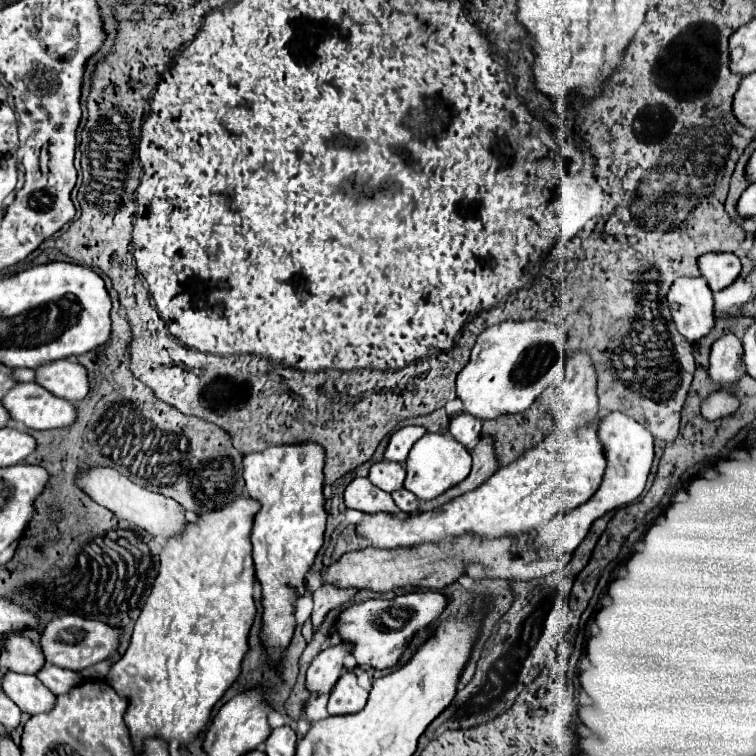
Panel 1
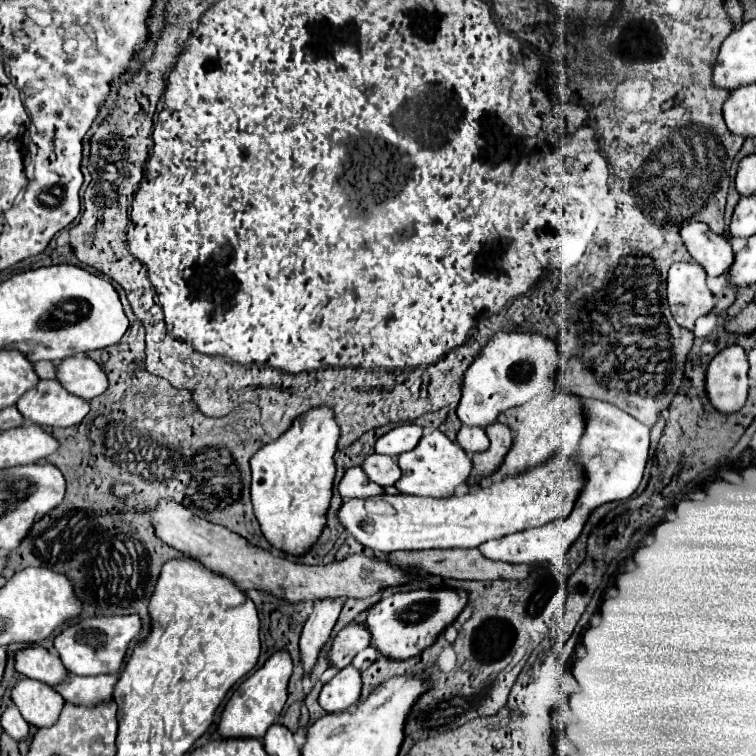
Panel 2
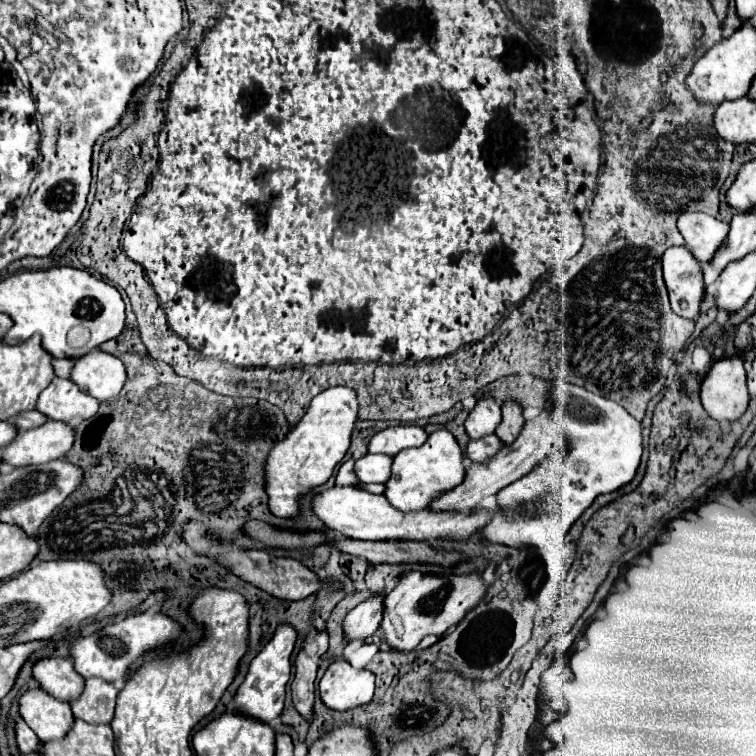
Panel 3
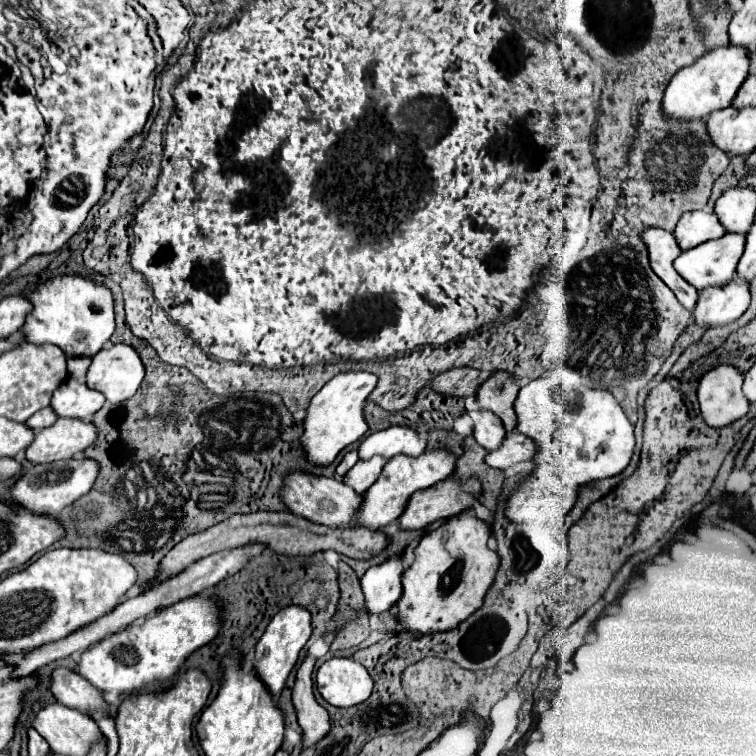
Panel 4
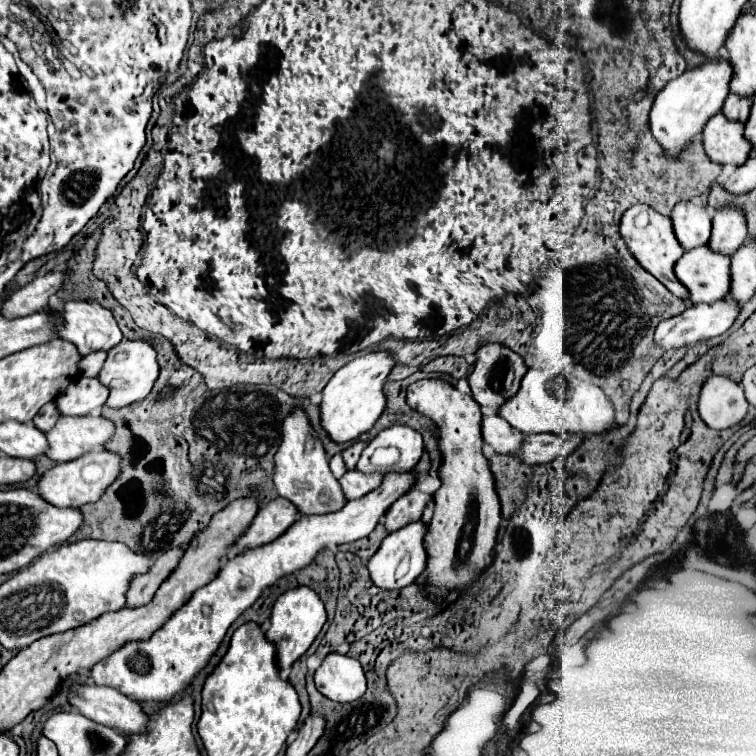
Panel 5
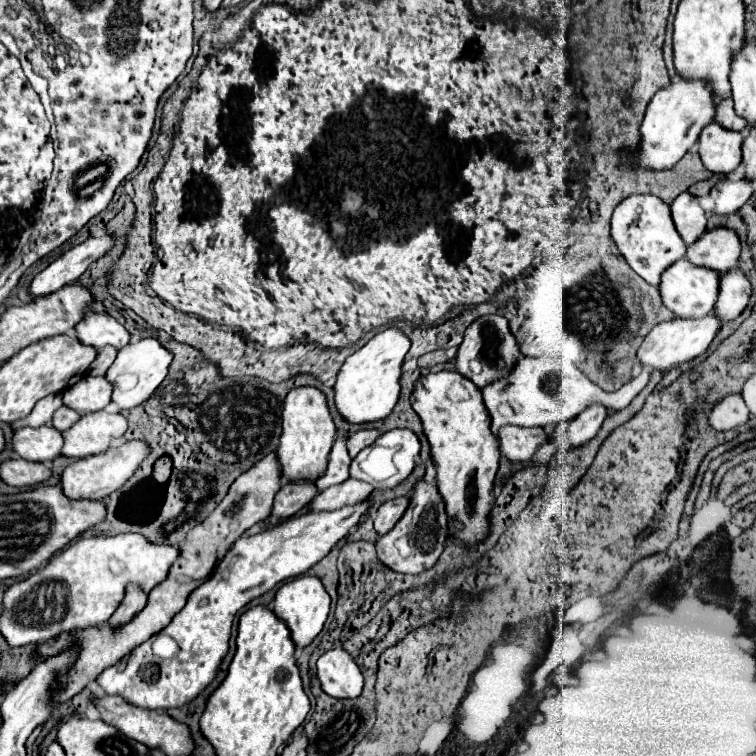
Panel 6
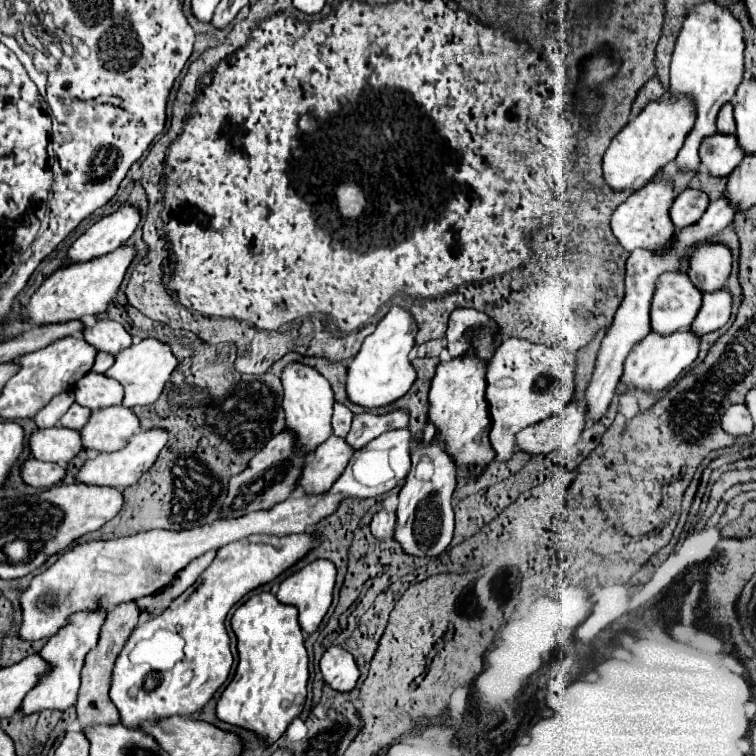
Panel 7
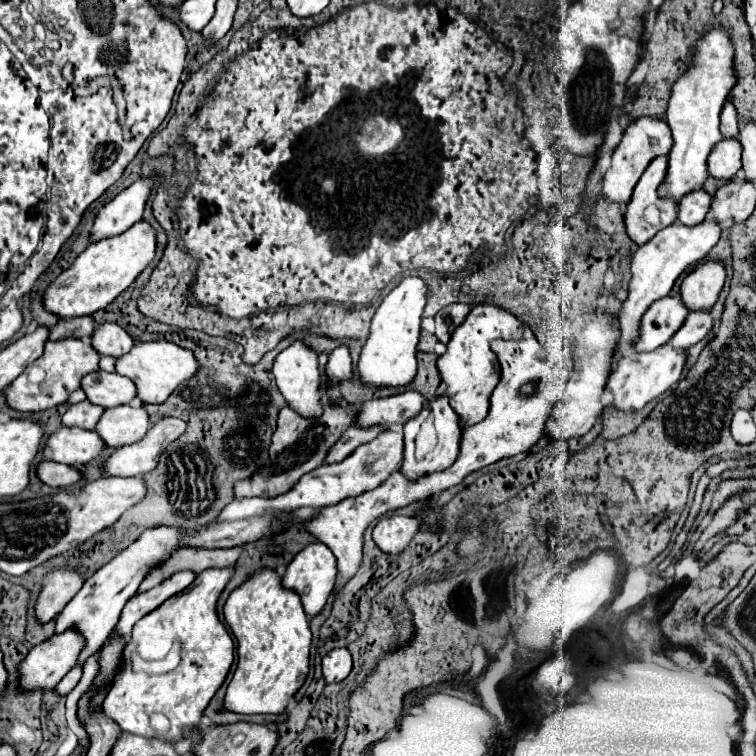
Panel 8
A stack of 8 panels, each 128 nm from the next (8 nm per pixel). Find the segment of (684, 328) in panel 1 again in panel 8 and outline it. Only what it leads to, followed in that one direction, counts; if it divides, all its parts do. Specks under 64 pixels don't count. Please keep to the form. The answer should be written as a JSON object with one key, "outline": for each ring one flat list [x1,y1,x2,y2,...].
{"outline":[[660,156,660,158,652,160,652,164,646,168,642,180,636,184,636,188,632,192,632,200,626,206,626,214,624,214,626,234,636,244,646,244,658,230,670,226,676,220,676,216,678,216,678,212,674,210,676,208,674,202,668,200,668,198,658,196,658,186,664,182,666,170,668,170,668,158,666,156]]}

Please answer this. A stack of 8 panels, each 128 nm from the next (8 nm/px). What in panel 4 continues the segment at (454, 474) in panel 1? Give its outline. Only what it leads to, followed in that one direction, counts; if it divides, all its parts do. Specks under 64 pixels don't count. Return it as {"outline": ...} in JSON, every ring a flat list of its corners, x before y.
{"outline":[[434,448,434,450,426,450,420,458,412,458,412,456,394,456,392,460,386,462,380,478,366,490,364,494,364,504,360,508,360,526,368,526,368,528,382,528,388,526,390,522,394,522,406,508,410,496,418,490,430,488,442,480,446,480,454,468,456,468,456,454,452,454,448,448]]}

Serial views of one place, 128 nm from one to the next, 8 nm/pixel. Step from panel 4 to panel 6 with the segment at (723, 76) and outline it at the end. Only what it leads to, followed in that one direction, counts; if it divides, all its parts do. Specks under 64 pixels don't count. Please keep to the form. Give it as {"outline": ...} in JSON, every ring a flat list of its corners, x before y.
{"outline":[[678,80,668,88,662,88,654,94,648,104,642,132,642,148,636,154,636,168,648,170,666,170,672,168,698,140,702,128,714,120,716,102,714,92,708,82,702,80]]}

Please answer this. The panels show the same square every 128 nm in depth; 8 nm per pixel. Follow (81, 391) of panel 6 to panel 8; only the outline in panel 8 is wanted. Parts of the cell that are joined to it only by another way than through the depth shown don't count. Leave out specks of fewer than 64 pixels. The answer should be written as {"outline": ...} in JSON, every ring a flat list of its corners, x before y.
{"outline":[[96,370,92,374,86,374,82,378,82,390,86,392,86,398,102,408,114,408,120,404,130,404,136,398,136,388,132,380,112,372]]}

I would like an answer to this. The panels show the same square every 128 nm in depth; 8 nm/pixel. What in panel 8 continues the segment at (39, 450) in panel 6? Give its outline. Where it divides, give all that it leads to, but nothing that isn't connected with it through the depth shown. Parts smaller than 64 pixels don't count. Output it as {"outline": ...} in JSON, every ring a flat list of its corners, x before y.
{"outline":[[66,426,50,434,46,446,52,450,54,462,64,462,76,468,80,468,92,458,98,458,104,450,104,442,96,432]]}

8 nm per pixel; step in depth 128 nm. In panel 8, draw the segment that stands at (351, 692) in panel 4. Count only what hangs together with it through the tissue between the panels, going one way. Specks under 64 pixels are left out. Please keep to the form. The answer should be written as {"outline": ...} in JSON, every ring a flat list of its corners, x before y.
{"outline":[[334,648,322,658,322,674,324,680,330,682,342,682,352,670,352,656,346,648]]}

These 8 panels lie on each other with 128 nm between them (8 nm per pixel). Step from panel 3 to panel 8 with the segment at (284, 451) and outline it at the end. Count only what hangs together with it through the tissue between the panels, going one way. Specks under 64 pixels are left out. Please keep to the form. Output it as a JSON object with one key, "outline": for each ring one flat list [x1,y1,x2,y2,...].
{"outline":[[418,276,404,278,378,306,370,336,362,346,358,360,360,384,370,390,408,386,416,376,416,344,420,338,420,320,426,306,426,284]]}

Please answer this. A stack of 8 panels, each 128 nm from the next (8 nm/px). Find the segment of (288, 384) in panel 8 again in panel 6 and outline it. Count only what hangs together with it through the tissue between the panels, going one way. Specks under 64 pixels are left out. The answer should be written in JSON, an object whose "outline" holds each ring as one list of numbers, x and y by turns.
{"outline":[[312,386,294,388,284,400,282,436,280,436,280,446,276,450,282,478,290,482,298,482,298,480,316,482,318,478,322,478,328,466,328,454,334,444,334,434,336,428,328,412,324,394]]}

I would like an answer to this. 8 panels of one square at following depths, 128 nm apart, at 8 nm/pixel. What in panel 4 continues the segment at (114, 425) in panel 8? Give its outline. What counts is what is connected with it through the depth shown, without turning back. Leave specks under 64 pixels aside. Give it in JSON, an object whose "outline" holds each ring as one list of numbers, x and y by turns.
{"outline":[[58,418,52,426,38,430,34,434,32,444,26,448,26,460,32,464,48,464,56,460,68,460,68,458,78,458,82,456,84,448,88,448,96,440,96,426,90,422,74,420,74,418]]}

